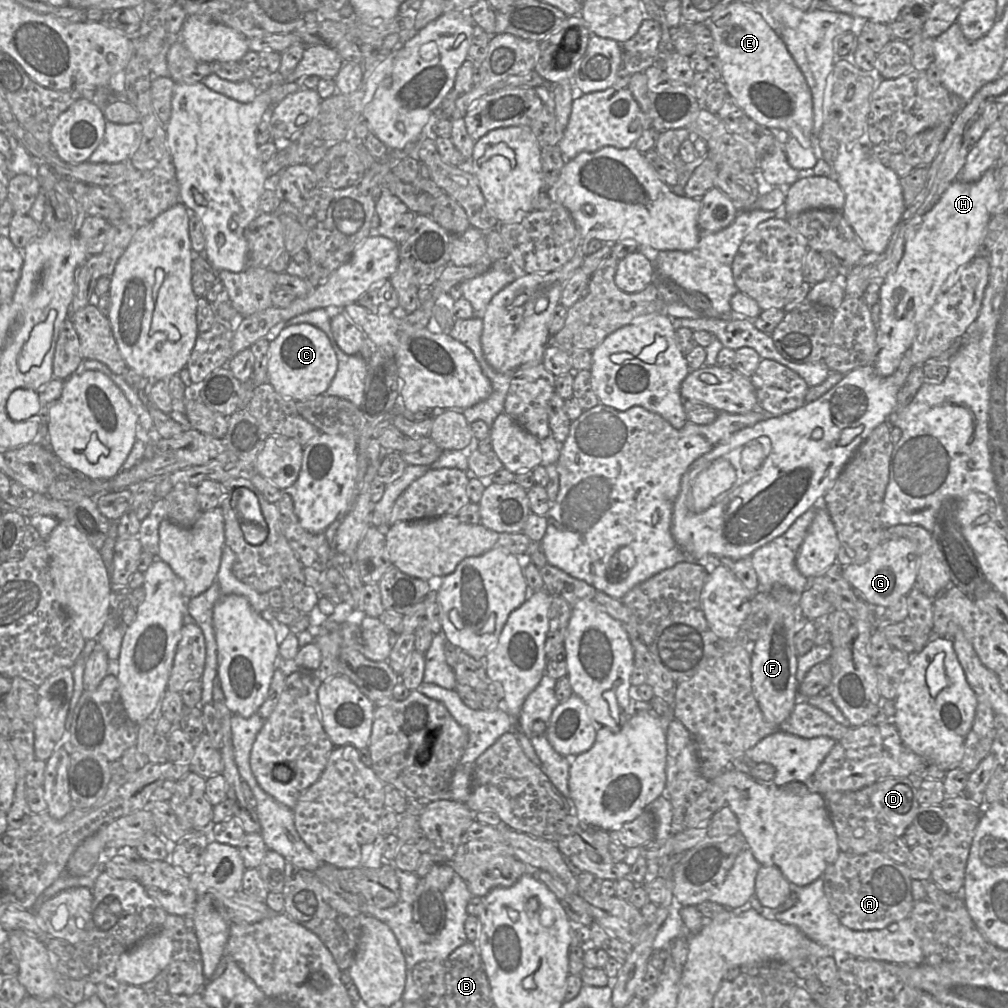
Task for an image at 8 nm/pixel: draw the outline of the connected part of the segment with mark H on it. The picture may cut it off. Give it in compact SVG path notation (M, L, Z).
M997 167L989 169L976 182L954 181L939 201L925 215L907 229L903 256L897 267L880 282L880 318L877 326L877 352L873 363L881 376L890 376L898 369L902 358L910 349L919 323L924 319L949 276L969 263L981 252L993 205L993 191L997 189Z

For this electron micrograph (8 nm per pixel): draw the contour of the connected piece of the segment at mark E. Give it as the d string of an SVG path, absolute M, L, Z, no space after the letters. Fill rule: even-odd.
M734 1L714 13L704 24L714 39L721 62L721 79L728 94L756 123L777 132L801 130L811 136L812 95L806 79L795 63L780 34L772 29L751 5Z

